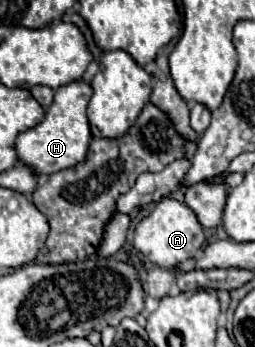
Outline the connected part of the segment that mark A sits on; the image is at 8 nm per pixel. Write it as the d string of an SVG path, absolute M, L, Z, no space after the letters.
M162 199L154 211L144 217L136 229L134 229L134 247L136 251L140 251L148 261L152 261L154 265L168 269L174 265L182 265L190 259L194 259L204 243L204 233L202 227L196 219L196 215L180 201L176 199Z

